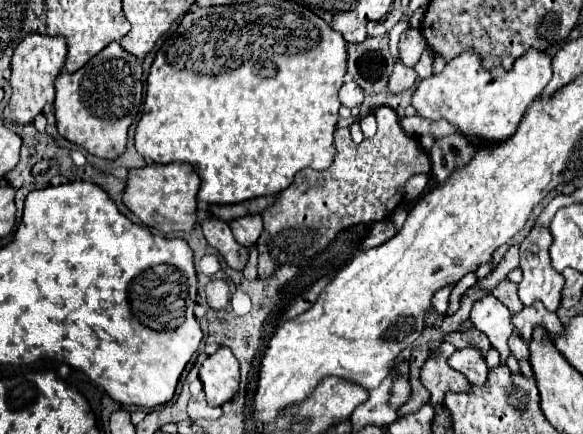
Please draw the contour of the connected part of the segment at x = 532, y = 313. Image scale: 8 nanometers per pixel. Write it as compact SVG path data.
M534 302L530 306L524 306L520 312L516 312L512 318L512 326L514 326L514 330L520 332L520 336L526 344L530 342L532 330L536 326L542 326L552 336L558 336L564 330L564 324L558 320L558 316L550 310L544 310L542 302Z

